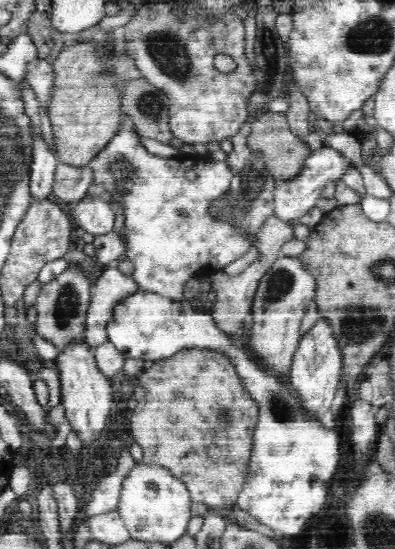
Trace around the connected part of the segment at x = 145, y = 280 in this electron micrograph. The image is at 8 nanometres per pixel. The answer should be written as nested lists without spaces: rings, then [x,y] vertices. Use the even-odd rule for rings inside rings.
[[[122,104],[120,107],[120,120],[117,122],[117,130],[115,130],[115,134],[111,136],[111,140],[107,143],[107,146],[105,146],[105,148],[99,152],[99,154],[88,165],[94,170],[94,182],[102,183],[107,188],[103,195],[105,195],[105,197],[109,200],[117,198],[124,205],[124,214],[126,215],[124,228],[126,230],[126,240],[128,243],[125,255],[127,256],[127,259],[134,263],[134,272],[131,273],[131,278],[133,278],[133,282],[137,285],[137,288],[165,295],[167,298],[171,298],[173,300],[184,300],[185,298],[182,294],[183,286],[185,286],[185,282],[187,282],[187,280],[190,278],[210,277],[214,271],[224,269],[229,262],[233,262],[235,258],[242,256],[252,244],[252,242],[247,241],[243,235],[235,233],[235,229],[231,229],[231,225],[223,221],[217,221],[213,219],[213,217],[209,217],[209,215],[207,215],[207,208],[209,208],[211,200],[213,200],[213,198],[217,198],[217,196],[221,196],[223,192],[227,192],[227,190],[229,190],[231,179],[236,175],[236,171],[227,164],[226,160],[214,161],[210,156],[196,155],[162,158],[158,155],[153,155],[145,149],[145,146],[143,146],[143,140],[141,140],[141,137],[142,136],[136,131],[136,127],[131,123],[129,115],[125,113],[125,109],[123,109]],[[180,209],[184,209],[186,211],[185,216],[180,214]]]

